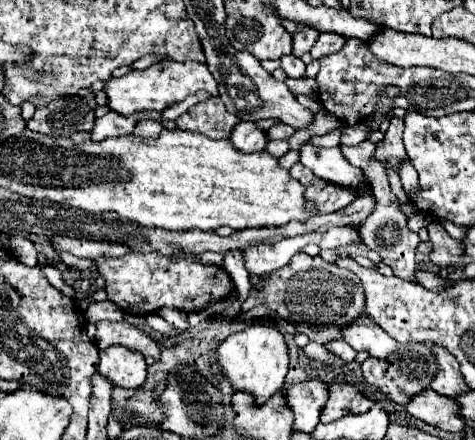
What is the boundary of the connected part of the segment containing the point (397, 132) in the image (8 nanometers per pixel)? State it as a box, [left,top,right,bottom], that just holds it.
[376,118,406,170]

